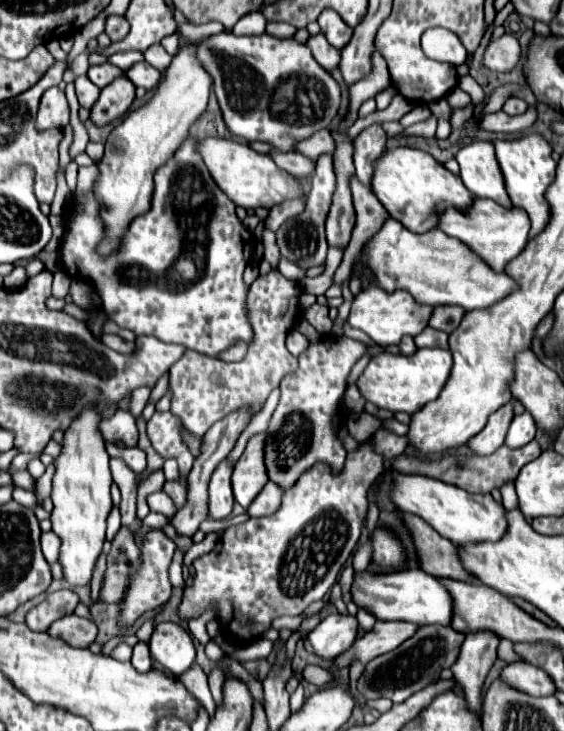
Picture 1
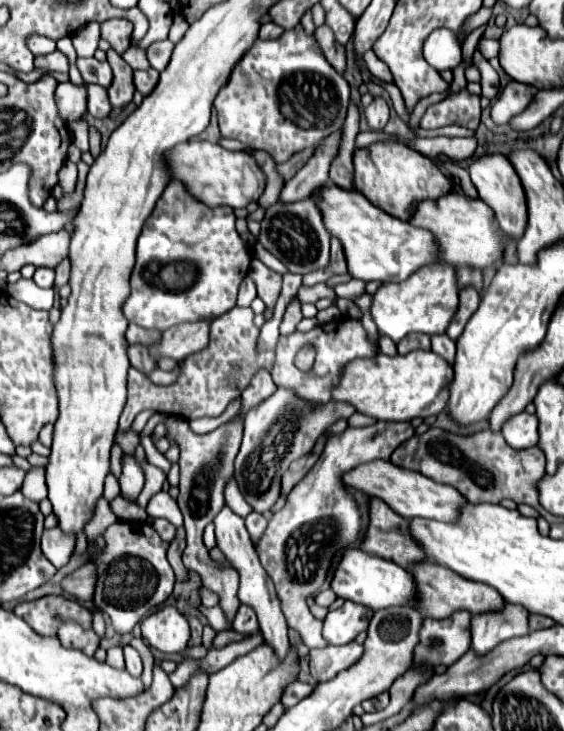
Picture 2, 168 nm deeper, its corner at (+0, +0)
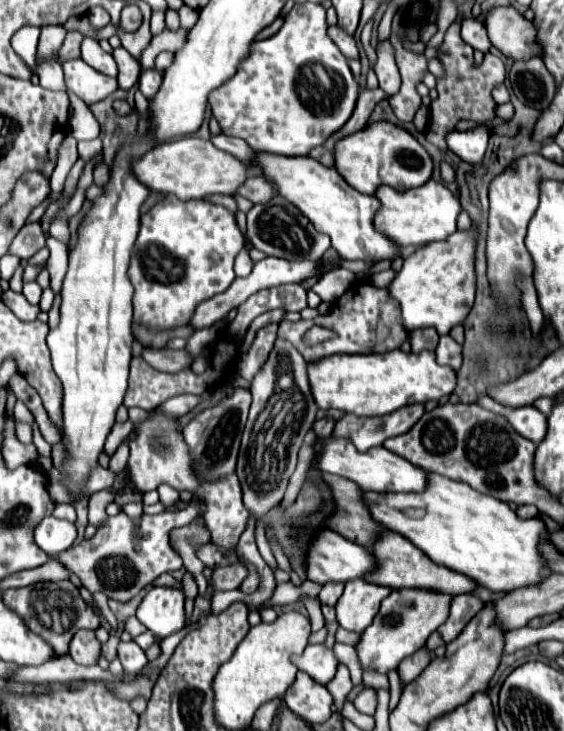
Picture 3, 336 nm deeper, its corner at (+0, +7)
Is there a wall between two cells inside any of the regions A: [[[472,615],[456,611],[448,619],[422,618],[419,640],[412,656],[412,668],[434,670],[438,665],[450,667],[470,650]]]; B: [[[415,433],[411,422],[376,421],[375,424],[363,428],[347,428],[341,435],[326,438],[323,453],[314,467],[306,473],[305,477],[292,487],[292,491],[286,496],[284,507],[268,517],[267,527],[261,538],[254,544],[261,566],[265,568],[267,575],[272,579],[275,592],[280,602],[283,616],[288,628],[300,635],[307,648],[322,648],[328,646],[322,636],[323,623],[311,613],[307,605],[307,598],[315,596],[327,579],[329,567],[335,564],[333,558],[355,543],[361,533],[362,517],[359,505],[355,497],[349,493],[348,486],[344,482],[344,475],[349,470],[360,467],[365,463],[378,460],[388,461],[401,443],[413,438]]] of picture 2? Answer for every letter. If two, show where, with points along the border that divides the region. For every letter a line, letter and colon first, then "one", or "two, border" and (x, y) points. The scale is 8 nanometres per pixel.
A: one
B: one

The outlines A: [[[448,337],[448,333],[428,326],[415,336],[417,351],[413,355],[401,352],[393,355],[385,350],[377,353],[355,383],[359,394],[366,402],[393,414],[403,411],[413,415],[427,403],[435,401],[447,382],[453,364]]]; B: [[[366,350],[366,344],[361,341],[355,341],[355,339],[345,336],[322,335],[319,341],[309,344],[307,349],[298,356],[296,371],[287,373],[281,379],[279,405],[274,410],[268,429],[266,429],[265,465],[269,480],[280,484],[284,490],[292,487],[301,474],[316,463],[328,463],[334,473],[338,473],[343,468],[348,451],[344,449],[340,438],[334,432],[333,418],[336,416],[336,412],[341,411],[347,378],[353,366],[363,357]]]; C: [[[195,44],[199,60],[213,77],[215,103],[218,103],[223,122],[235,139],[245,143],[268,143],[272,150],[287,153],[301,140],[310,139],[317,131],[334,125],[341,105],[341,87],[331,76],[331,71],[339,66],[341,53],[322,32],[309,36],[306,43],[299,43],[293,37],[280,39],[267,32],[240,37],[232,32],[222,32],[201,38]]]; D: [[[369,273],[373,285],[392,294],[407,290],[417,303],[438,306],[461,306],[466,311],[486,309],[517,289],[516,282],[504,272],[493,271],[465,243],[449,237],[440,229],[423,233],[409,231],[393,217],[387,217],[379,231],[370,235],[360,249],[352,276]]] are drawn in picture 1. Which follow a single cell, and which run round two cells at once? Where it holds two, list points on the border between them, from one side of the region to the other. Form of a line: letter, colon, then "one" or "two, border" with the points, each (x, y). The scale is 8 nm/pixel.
A: two, border (417, 348), (440, 347), (449, 350)
B: one
C: two, border (306, 43), (312, 56), (330, 72)
D: one

